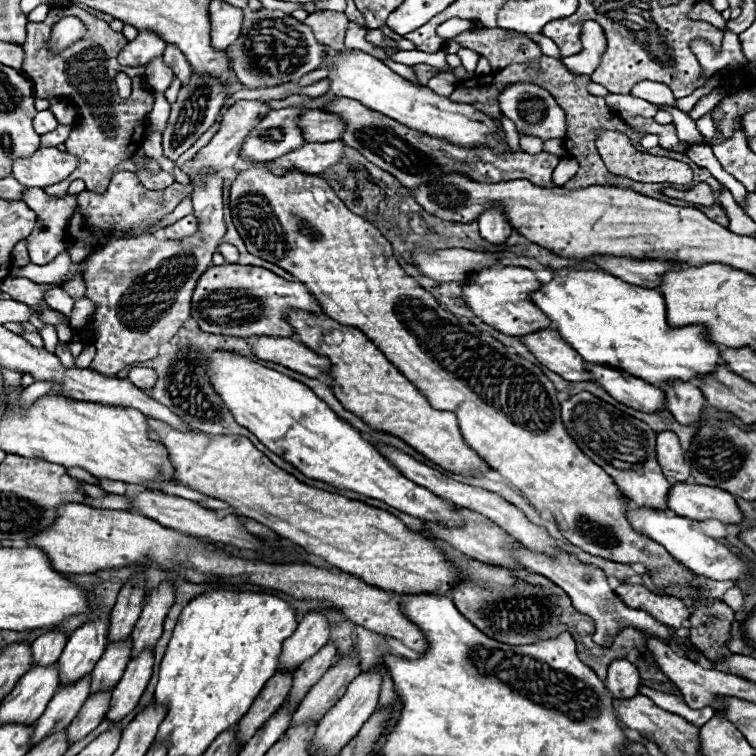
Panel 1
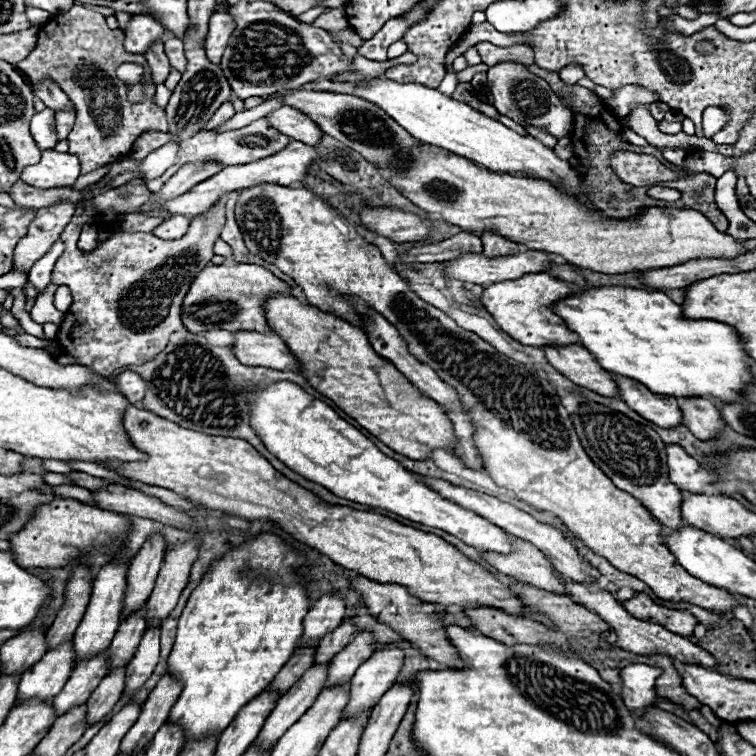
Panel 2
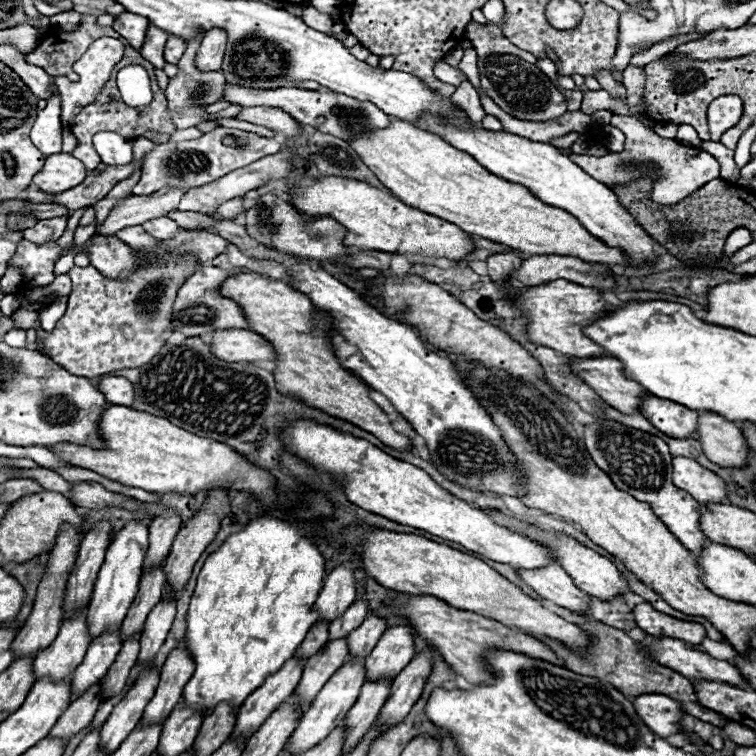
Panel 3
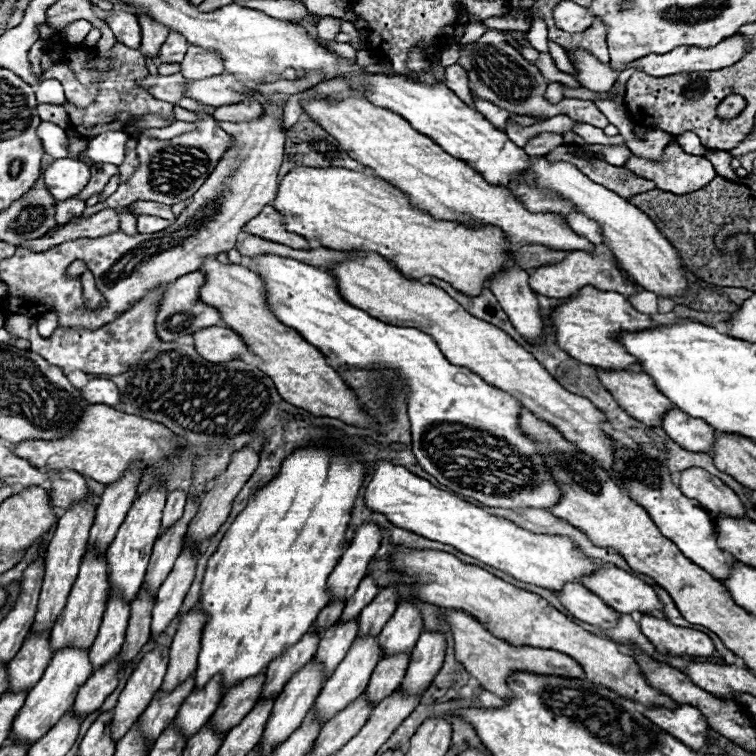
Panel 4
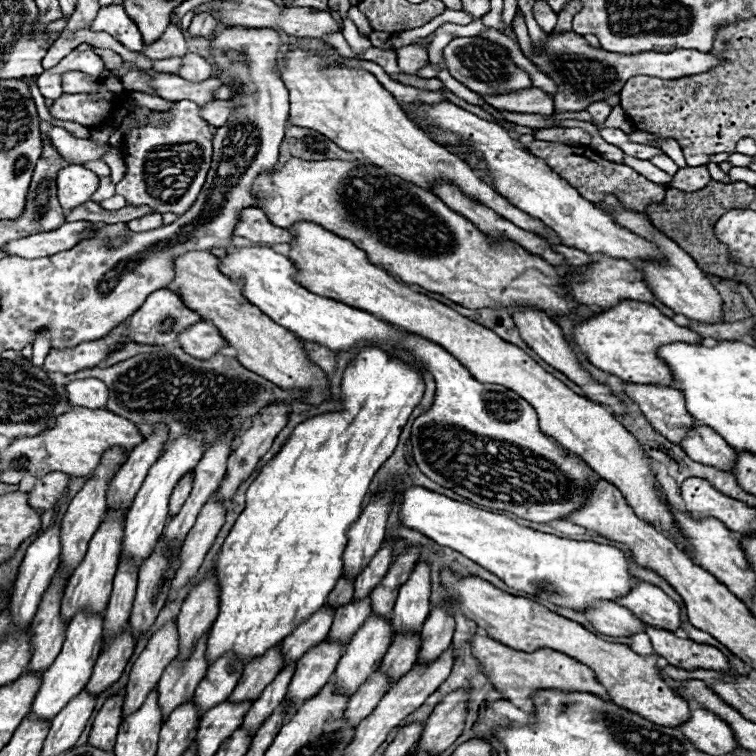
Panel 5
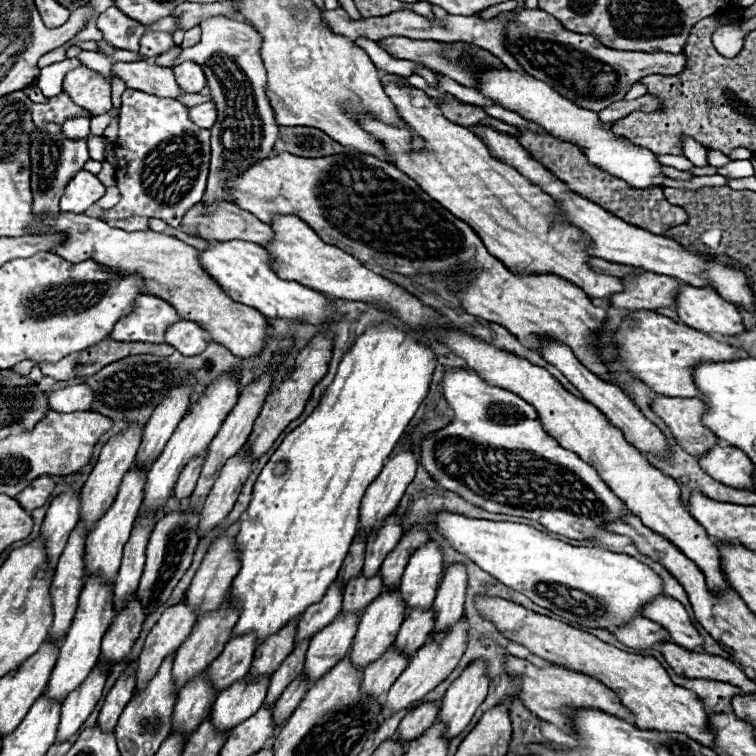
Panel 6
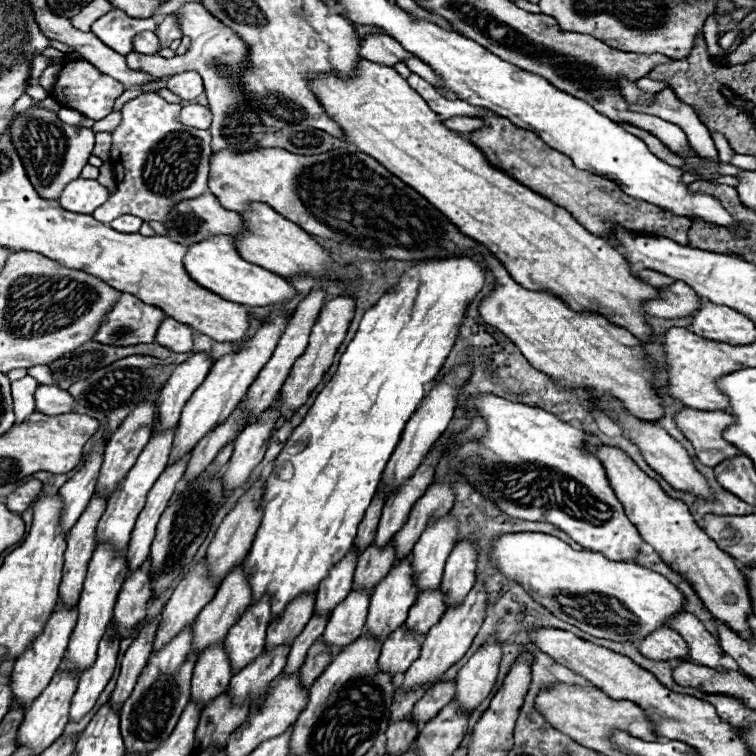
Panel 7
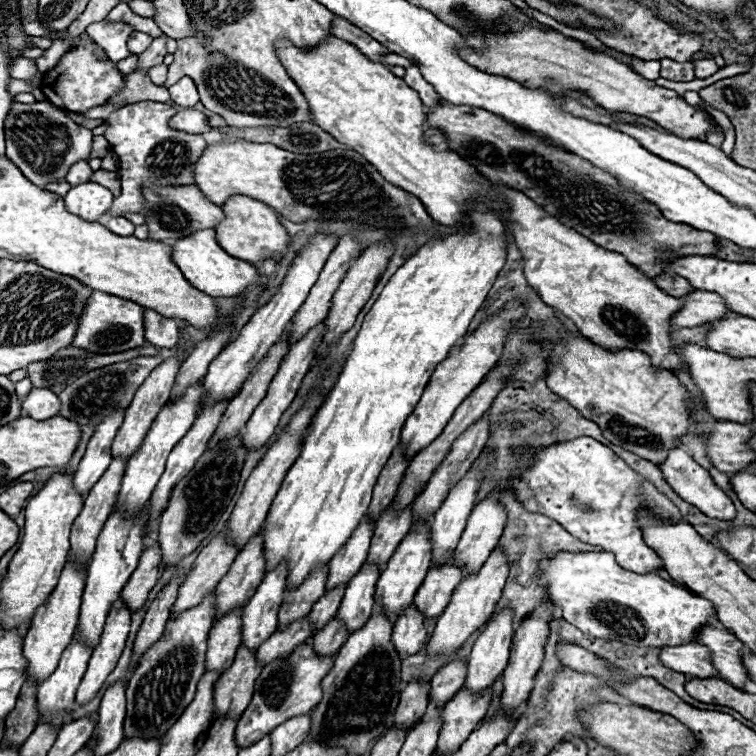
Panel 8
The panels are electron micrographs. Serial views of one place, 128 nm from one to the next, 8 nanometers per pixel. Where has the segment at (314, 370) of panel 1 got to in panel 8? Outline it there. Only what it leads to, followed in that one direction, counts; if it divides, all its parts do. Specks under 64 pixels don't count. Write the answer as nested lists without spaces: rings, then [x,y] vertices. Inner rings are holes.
[[[144,308],[144,334],[146,340],[158,348],[172,348],[178,342],[178,326],[172,318],[164,318],[154,310]]]

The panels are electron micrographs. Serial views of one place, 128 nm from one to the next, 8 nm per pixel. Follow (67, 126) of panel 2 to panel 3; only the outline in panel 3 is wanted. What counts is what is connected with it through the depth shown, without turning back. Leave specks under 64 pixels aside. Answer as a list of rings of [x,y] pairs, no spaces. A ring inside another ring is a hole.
[[[98,38],[90,50],[86,50],[86,54],[78,60],[78,74],[80,74],[80,80],[78,82],[72,82],[68,80],[66,76],[52,76],[52,80],[56,82],[58,90],[60,90],[60,96],[62,96],[62,126],[70,126],[72,118],[88,104],[96,102],[96,96],[100,94],[102,86],[108,82],[114,66],[120,62],[120,58],[124,56],[124,44],[116,38]]]

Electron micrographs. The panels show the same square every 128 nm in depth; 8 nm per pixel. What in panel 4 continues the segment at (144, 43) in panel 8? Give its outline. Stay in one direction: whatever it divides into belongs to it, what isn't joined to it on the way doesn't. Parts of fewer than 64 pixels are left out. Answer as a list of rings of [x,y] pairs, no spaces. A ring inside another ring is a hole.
[[[170,30],[166,42],[158,52],[158,62],[182,62],[186,50],[188,50],[186,38],[182,38],[182,34],[178,34],[176,30]]]

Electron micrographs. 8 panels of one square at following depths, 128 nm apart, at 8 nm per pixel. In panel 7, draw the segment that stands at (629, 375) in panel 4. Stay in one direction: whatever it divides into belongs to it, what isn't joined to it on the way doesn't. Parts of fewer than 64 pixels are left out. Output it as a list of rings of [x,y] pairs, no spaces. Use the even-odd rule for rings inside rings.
[[[684,408],[674,414],[678,428],[694,444],[694,450],[704,466],[718,466],[720,462],[742,454],[736,446],[724,440],[724,430],[736,420],[726,412],[698,412]]]

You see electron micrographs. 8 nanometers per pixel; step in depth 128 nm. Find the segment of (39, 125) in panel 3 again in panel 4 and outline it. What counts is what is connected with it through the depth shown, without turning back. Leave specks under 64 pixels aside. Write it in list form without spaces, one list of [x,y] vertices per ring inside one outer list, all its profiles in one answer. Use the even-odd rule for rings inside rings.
[[[54,78],[42,80],[36,86],[36,100],[38,102],[46,102],[46,104],[64,104],[62,86],[58,84],[58,80],[54,80]],[[42,122],[36,132],[38,132],[44,152],[48,156],[52,156],[54,160],[72,158],[72,152],[68,150],[68,134],[60,126],[56,126],[52,122]]]

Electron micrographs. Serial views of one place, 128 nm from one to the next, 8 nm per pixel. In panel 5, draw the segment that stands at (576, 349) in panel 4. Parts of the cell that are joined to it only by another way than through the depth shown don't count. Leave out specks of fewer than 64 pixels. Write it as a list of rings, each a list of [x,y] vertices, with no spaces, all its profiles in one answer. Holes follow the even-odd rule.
[[[622,300],[614,308],[604,310],[602,314],[584,320],[574,326],[574,338],[580,350],[590,358],[594,366],[600,370],[622,378],[632,384],[656,384],[656,386],[674,386],[674,376],[668,370],[666,362],[658,358],[658,346],[666,346],[670,342],[690,342],[702,344],[702,336],[690,328],[674,324],[666,318],[658,308],[646,302]]]

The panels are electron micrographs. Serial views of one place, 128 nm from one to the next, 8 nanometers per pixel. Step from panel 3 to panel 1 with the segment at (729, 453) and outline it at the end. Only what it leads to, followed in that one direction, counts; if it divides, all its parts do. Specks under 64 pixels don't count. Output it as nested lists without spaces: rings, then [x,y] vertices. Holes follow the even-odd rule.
[[[672,382],[672,386],[662,386],[662,390],[666,394],[666,408],[680,424],[692,426],[702,420],[706,398],[698,386],[690,382]]]

